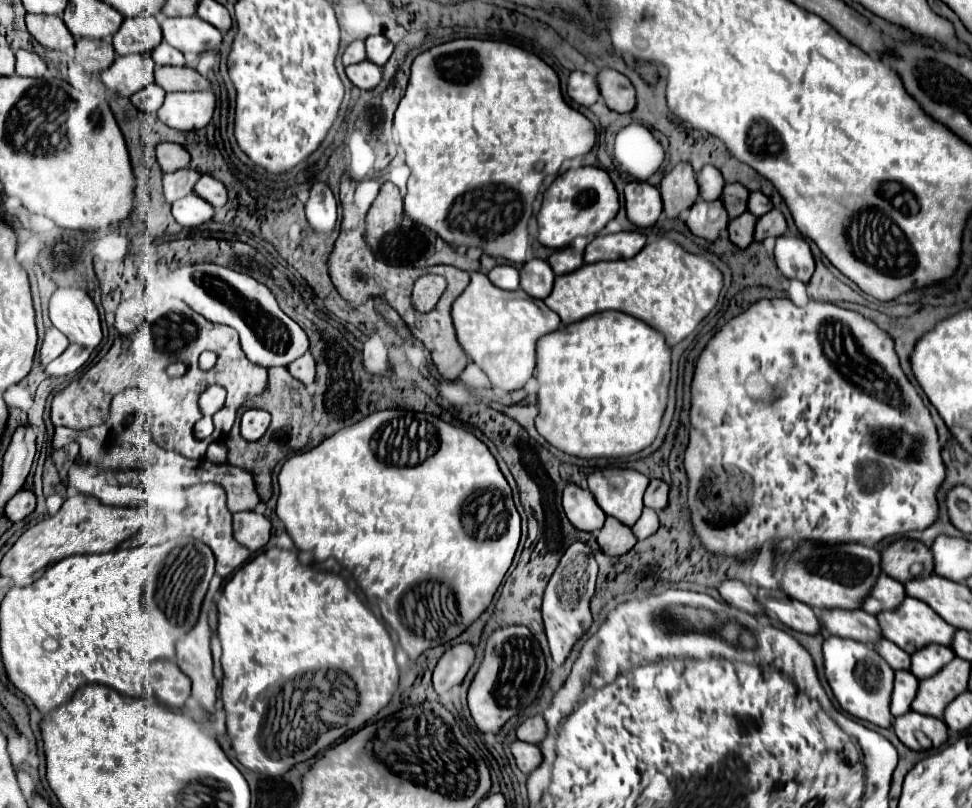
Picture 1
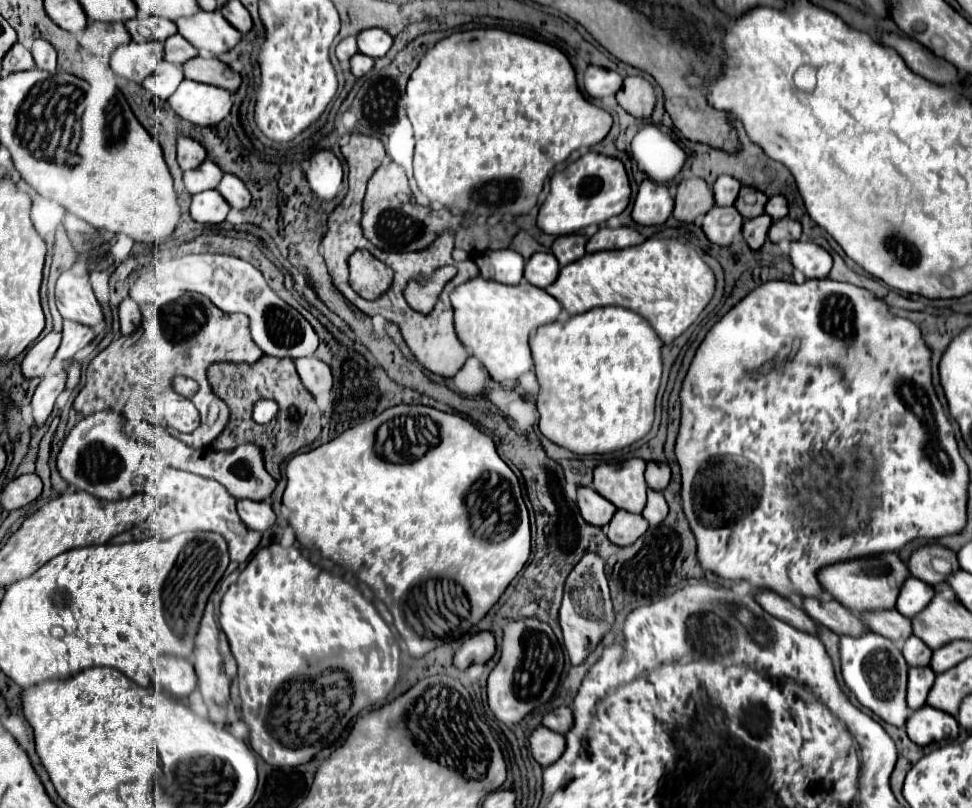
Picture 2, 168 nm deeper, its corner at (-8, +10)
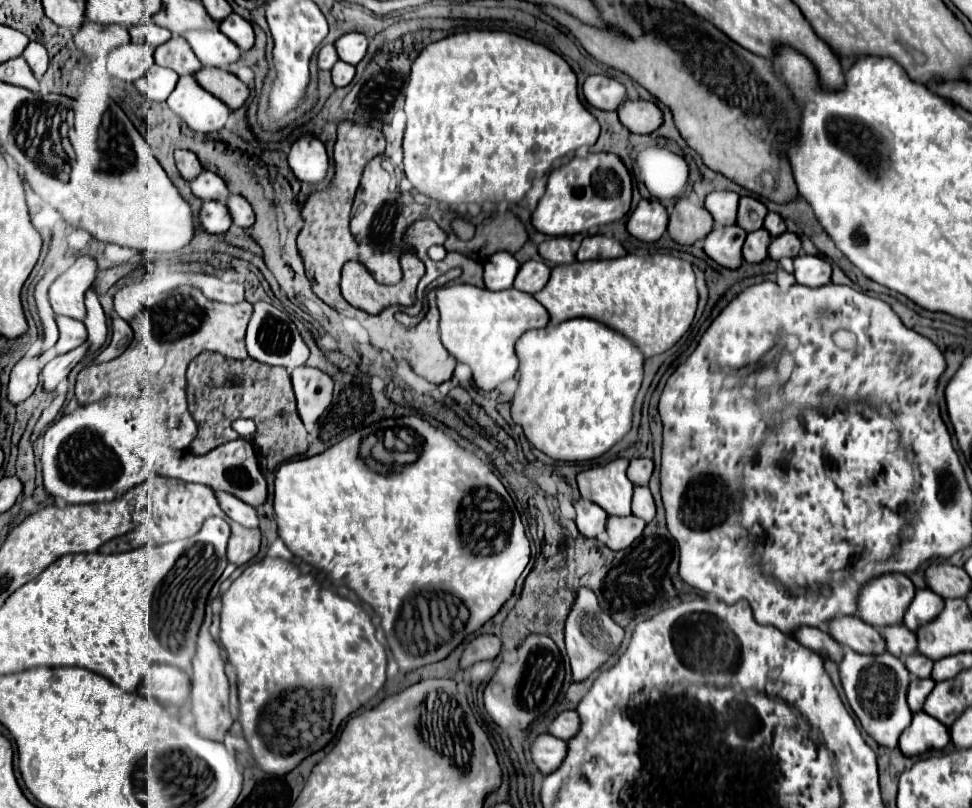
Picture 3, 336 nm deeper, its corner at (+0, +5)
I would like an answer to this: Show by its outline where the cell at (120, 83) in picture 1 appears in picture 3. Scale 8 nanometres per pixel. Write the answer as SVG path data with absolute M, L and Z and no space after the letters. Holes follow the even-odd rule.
M125 44L115 48L107 58L107 72L123 82L135 82L149 66L155 64L151 44Z

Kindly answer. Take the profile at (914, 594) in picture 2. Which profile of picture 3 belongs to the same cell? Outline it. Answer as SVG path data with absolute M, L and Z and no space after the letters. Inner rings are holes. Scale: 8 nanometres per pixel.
M921 588L921 590L915 592L915 598L911 600L909 608L905 610L903 624L909 630L915 632L919 626L923 626L929 620L933 620L933 616L937 616L937 612L941 612L941 606L943 606L941 596L937 596L929 588Z

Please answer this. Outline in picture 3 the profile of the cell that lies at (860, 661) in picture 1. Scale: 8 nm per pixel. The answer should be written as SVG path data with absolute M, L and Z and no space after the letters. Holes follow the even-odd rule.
M843 648L843 658L839 662L839 676L843 682L849 706L861 720L861 726L869 736L873 736L881 746L895 748L901 732L911 724L911 710L907 706L905 694L909 686L909 672L901 658L891 652L883 654L859 654L851 648Z

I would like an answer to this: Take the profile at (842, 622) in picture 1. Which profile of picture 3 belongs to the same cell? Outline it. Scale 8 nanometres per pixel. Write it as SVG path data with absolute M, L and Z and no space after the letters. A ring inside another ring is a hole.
M893 624L893 626L885 626L883 628L883 638L887 644L887 650L897 656L897 658L905 658L911 652L917 652L917 638L915 632L911 632L909 628L905 628L903 624Z

